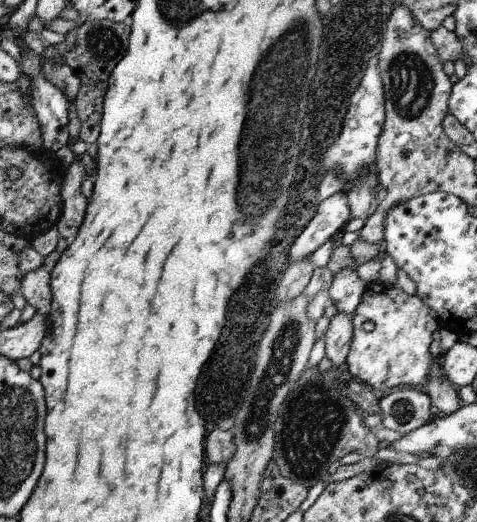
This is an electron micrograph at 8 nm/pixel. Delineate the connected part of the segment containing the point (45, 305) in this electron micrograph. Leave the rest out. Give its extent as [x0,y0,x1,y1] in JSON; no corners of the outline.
[20,267,53,315]

